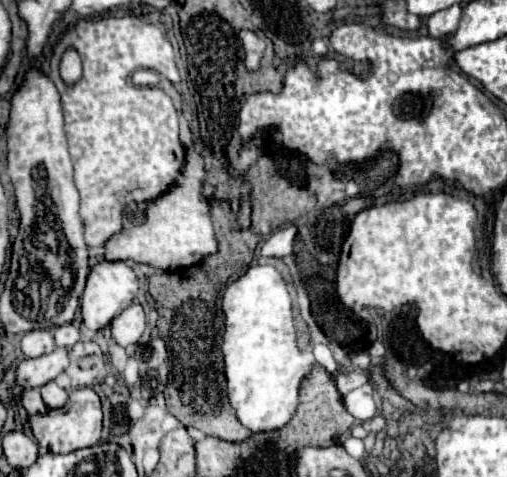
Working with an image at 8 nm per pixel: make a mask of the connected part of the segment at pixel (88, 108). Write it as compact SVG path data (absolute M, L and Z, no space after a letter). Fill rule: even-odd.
M135 16L123 18L103 18L97 22L79 20L73 32L69 32L53 50L51 74L55 82L65 116L65 134L69 140L69 152L75 166L75 186L81 194L81 218L85 222L85 242L89 248L101 250L105 240L121 230L121 208L123 202L113 192L117 188L129 190L131 200L153 200L165 192L177 178L181 164L185 160L185 148L179 142L177 110L171 98L161 88L137 88L131 84L131 74L139 68L161 70L163 76L179 76L175 66L175 50L167 36L153 24L145 24ZM67 48L75 48L83 62L83 78L75 86L67 86L59 78L59 62Z

